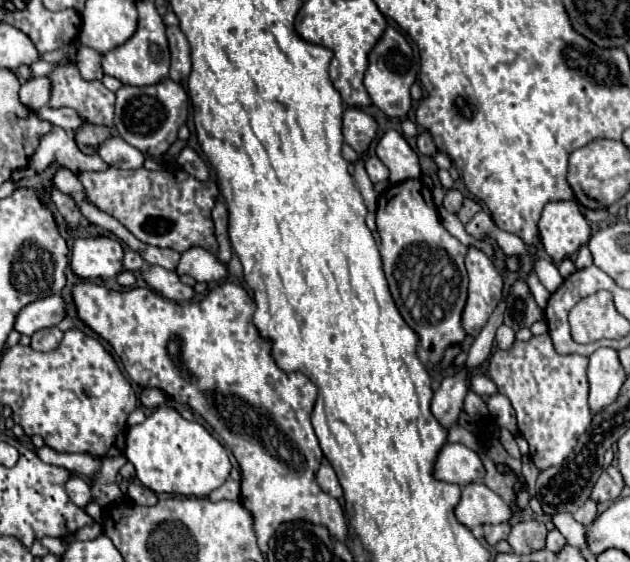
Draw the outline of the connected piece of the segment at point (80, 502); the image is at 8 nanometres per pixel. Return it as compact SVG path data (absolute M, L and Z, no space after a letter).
M73 473L67 481L67 495L77 507L85 507L91 501L91 485Z

